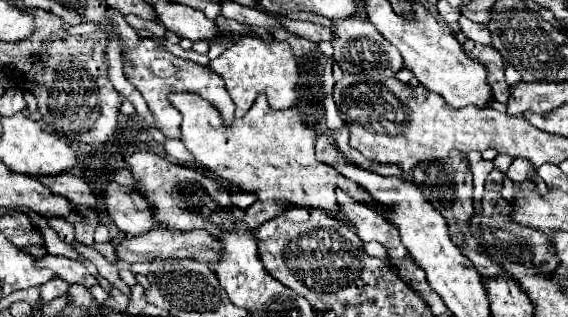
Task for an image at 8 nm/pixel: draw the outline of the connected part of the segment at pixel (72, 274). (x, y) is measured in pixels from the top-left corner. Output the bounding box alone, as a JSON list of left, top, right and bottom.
[35,254,97,288]

